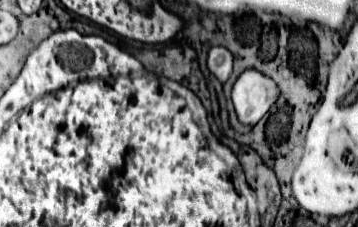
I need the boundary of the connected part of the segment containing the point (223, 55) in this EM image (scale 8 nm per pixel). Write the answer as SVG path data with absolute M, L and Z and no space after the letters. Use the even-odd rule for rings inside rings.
M212 47L210 49L210 53L208 53L208 69L222 83L228 81L228 77L232 75L232 67L234 67L234 59L232 59L232 53L226 47Z

